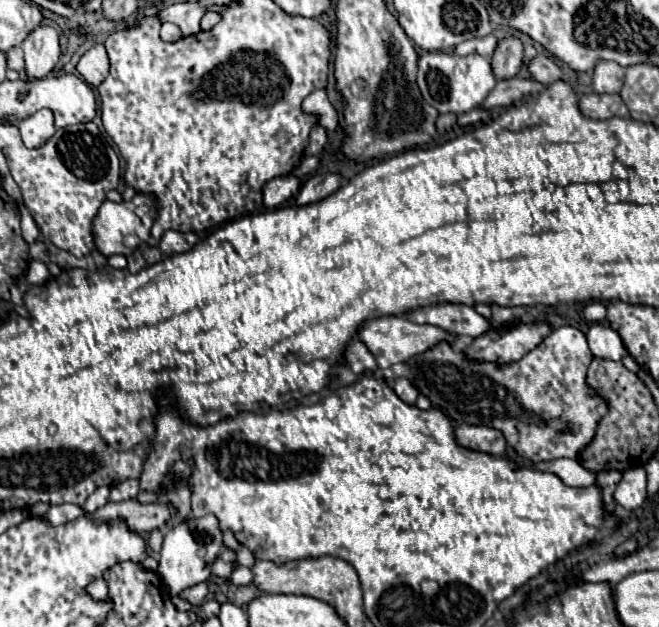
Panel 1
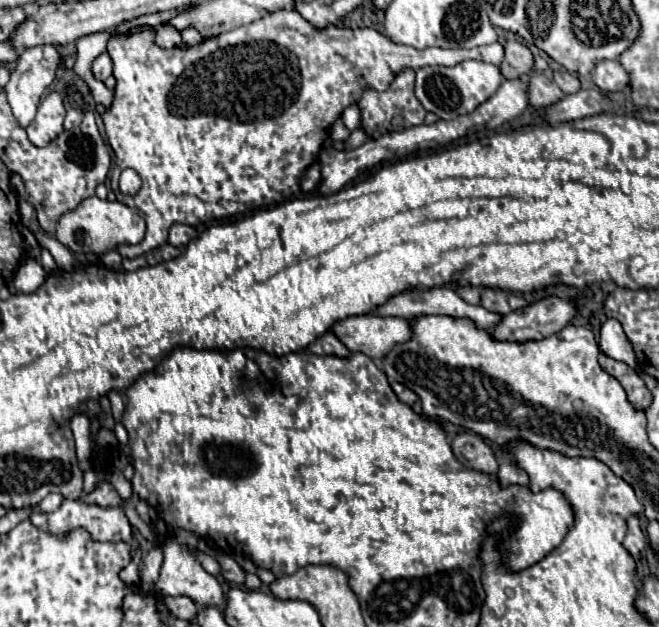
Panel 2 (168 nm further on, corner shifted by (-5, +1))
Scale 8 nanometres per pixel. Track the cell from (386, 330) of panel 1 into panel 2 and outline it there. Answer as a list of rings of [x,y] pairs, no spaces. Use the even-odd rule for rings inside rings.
[[[363,314],[337,322],[331,332],[351,350],[369,358],[385,358],[395,344],[413,338],[413,326],[405,318]]]

